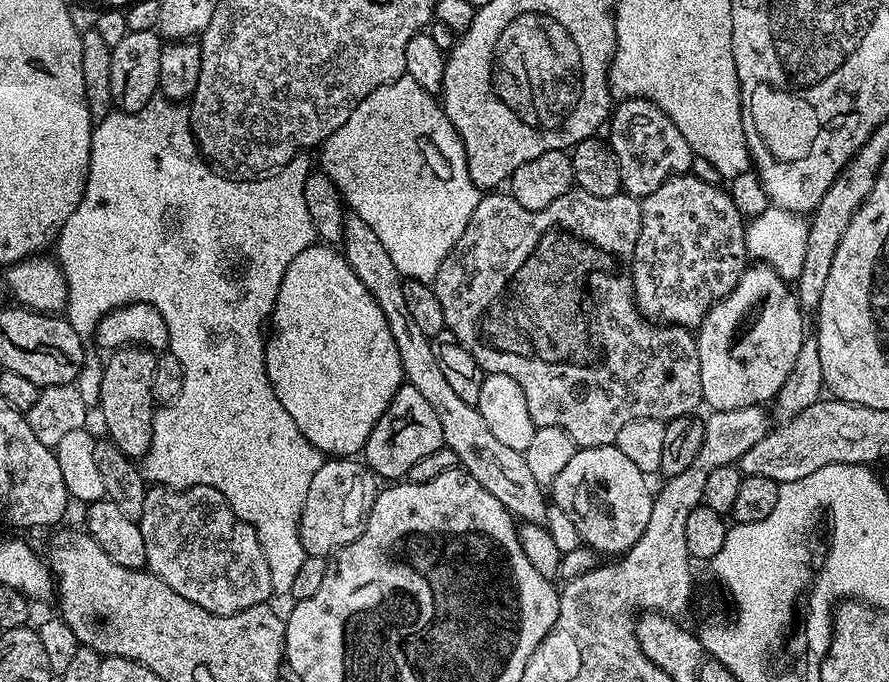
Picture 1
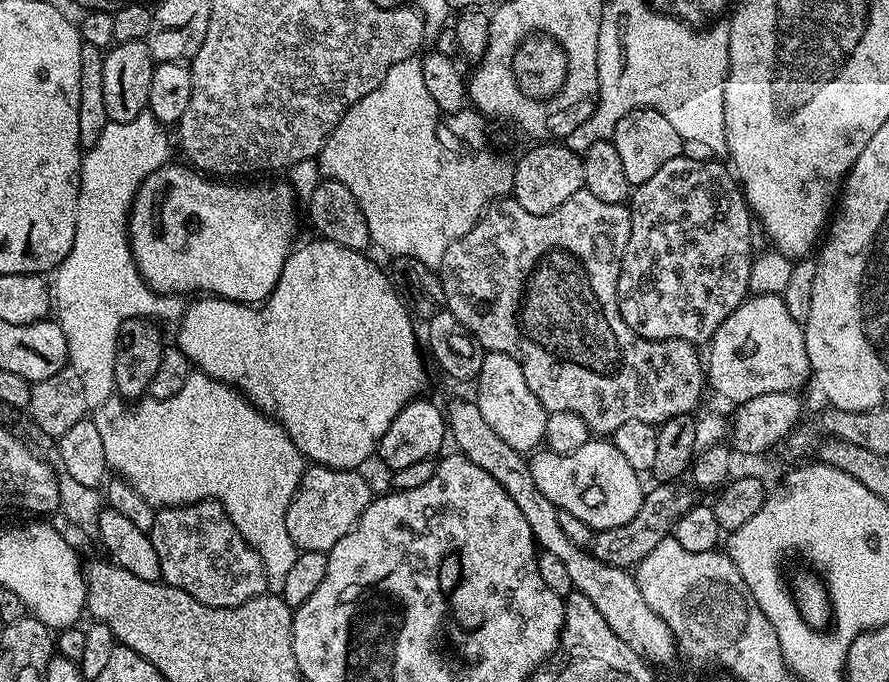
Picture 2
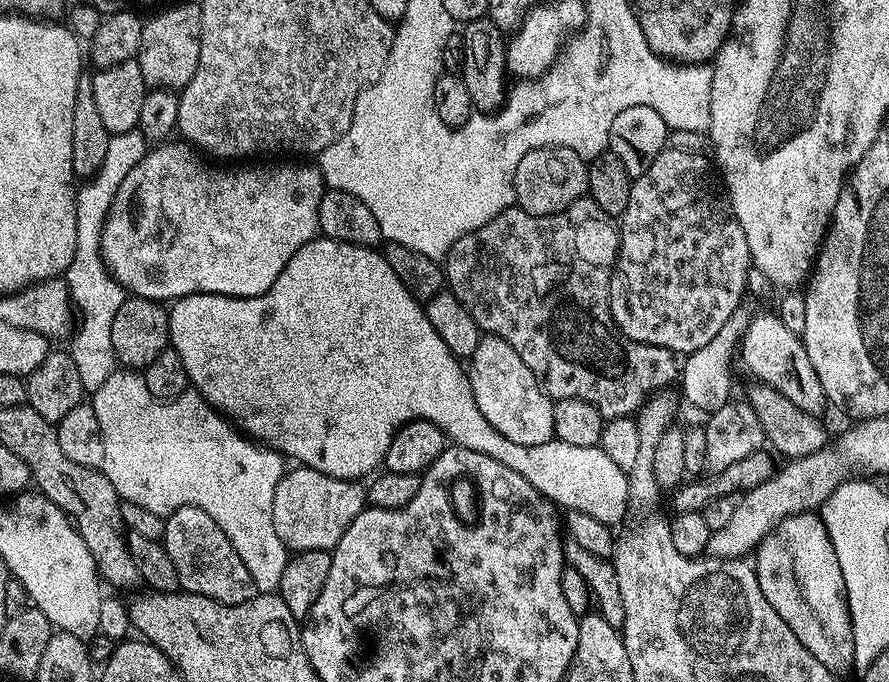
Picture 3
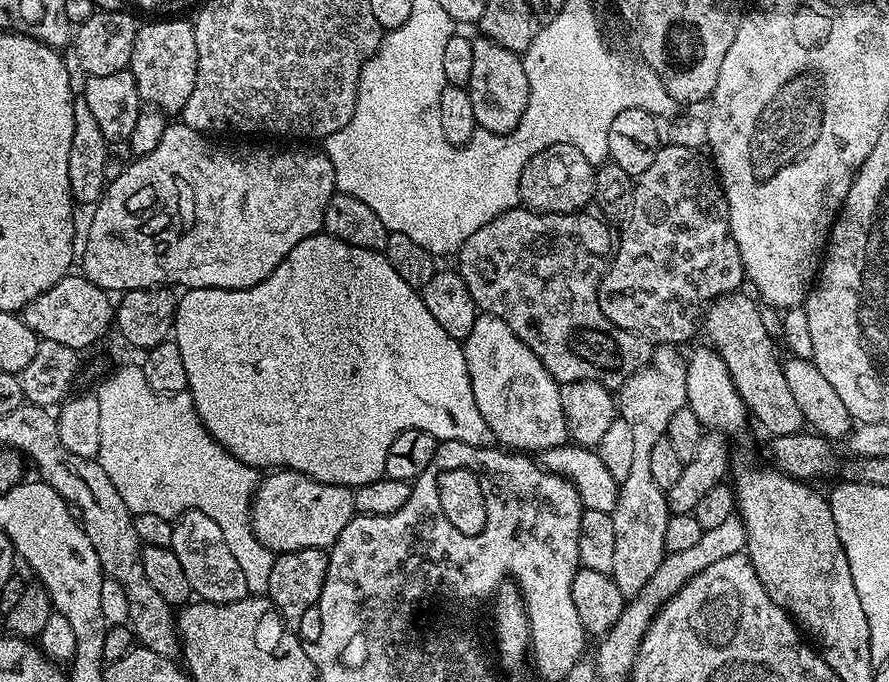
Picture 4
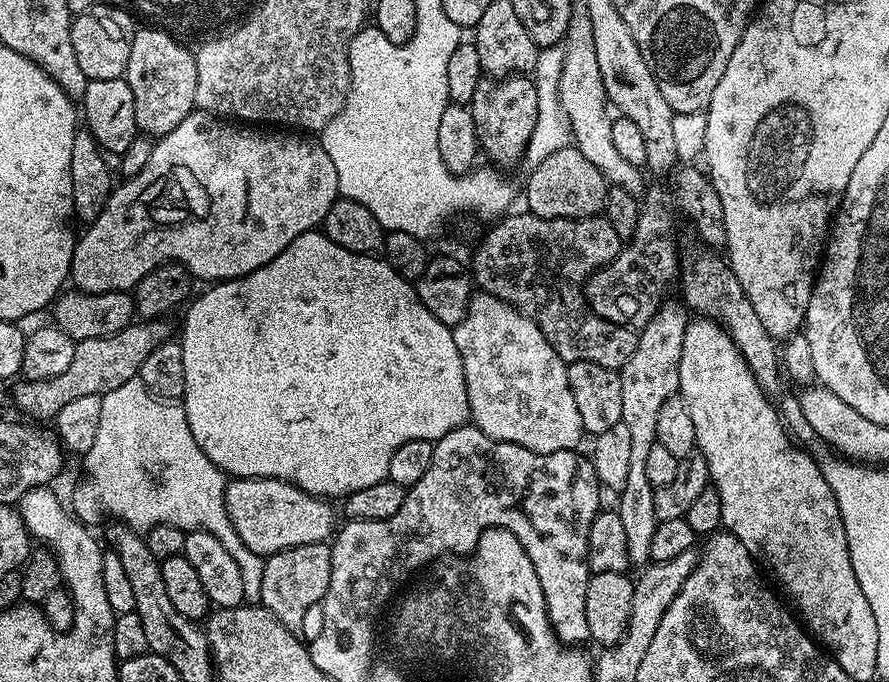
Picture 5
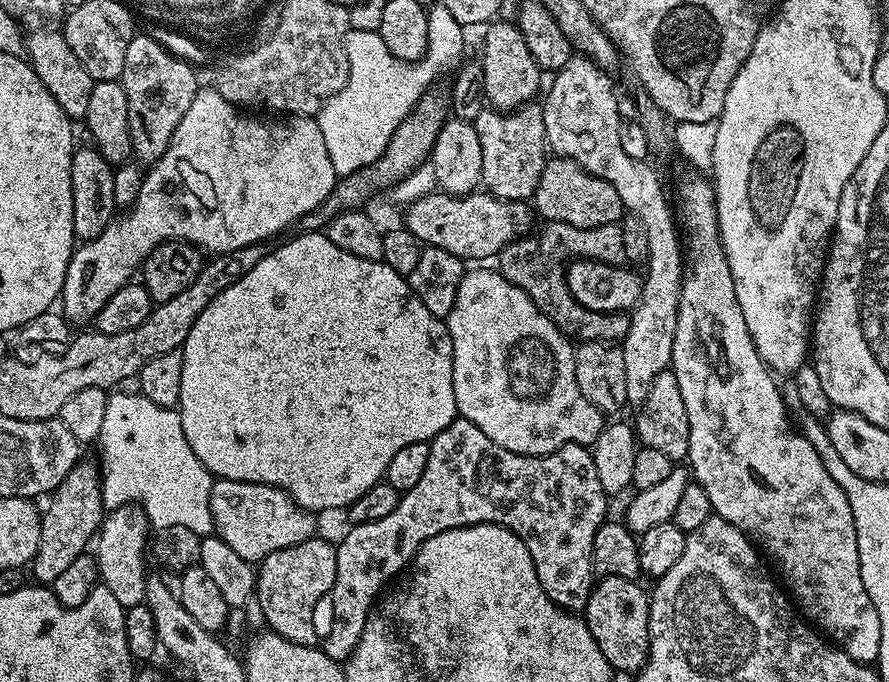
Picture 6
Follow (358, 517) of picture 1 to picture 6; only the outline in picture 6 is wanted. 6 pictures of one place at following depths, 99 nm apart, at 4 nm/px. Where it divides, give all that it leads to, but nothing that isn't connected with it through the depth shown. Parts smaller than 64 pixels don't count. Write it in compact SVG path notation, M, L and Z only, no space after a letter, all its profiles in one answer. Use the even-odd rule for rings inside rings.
M213 479L210 490L210 512L215 535L235 550L241 558L249 562L265 560L274 550L286 550L286 546L298 546L298 542L306 542L317 535L316 520L313 513L307 512L294 498L290 498L280 488L269 484L255 484L254 482L238 482L237 480Z

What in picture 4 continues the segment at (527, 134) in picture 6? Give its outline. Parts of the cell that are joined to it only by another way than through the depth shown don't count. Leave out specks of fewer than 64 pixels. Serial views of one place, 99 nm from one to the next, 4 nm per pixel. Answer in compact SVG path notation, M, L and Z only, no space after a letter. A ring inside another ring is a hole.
M482 34L472 40L472 49L474 63L466 87L470 94L470 106L474 106L474 118L479 127L504 136L522 122L522 114L526 114L528 105L528 79L521 53L506 50Z

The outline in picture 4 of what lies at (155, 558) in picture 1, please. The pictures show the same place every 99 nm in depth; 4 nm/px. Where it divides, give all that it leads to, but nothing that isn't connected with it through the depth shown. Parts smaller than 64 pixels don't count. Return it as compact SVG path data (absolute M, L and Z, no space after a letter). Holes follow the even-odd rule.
M196 508L177 516L172 524L170 547L174 558L178 558L182 565L193 593L199 599L215 604L229 604L244 600L250 595L248 579L243 576L234 554L230 554L230 546L226 546L226 538L214 518L206 518L206 514Z

